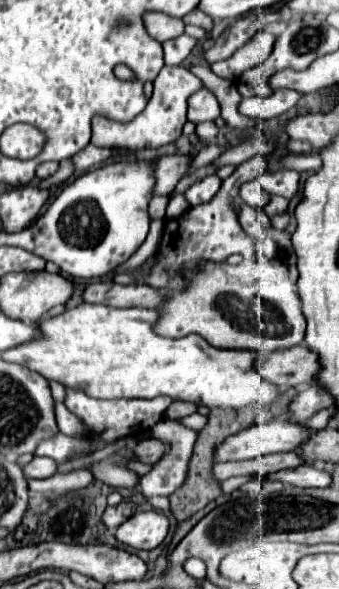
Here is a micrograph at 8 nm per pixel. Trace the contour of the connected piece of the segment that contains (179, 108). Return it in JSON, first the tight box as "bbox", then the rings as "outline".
{"bbox":[92,66,202,150],"outline":[[[164,66],[156,76],[154,94],[150,98],[150,106],[142,114],[138,114],[132,122],[112,122],[106,118],[92,118],[92,144],[100,148],[126,148],[126,150],[142,150],[142,148],[158,148],[174,142],[182,134],[182,126],[186,124],[186,110],[188,98],[202,88],[200,78],[190,74],[184,66]]]}

